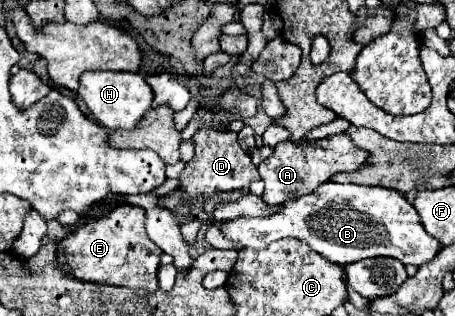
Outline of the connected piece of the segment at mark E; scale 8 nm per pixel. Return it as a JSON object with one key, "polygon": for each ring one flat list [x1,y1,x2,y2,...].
{"polygon":[[119,206,113,212,91,218,63,238,57,246,59,264,63,270,73,272,79,280,89,280,97,284,113,284,127,288,147,288,149,292,157,290,157,268,161,248,149,240,145,232,145,212,139,206]]}

